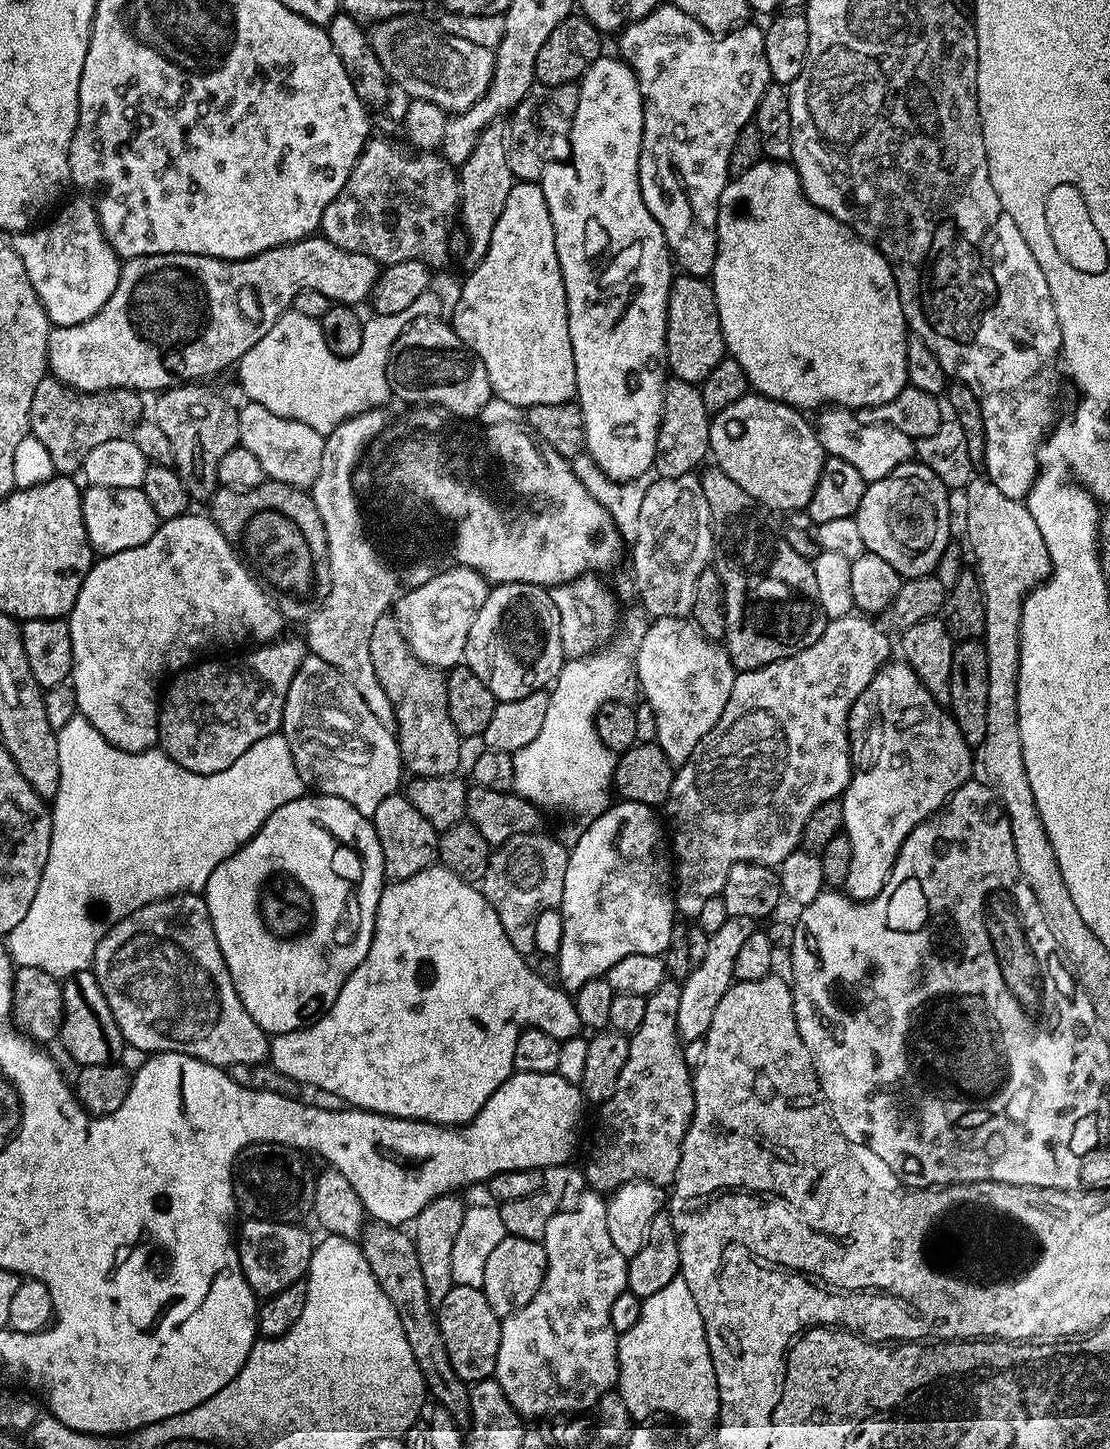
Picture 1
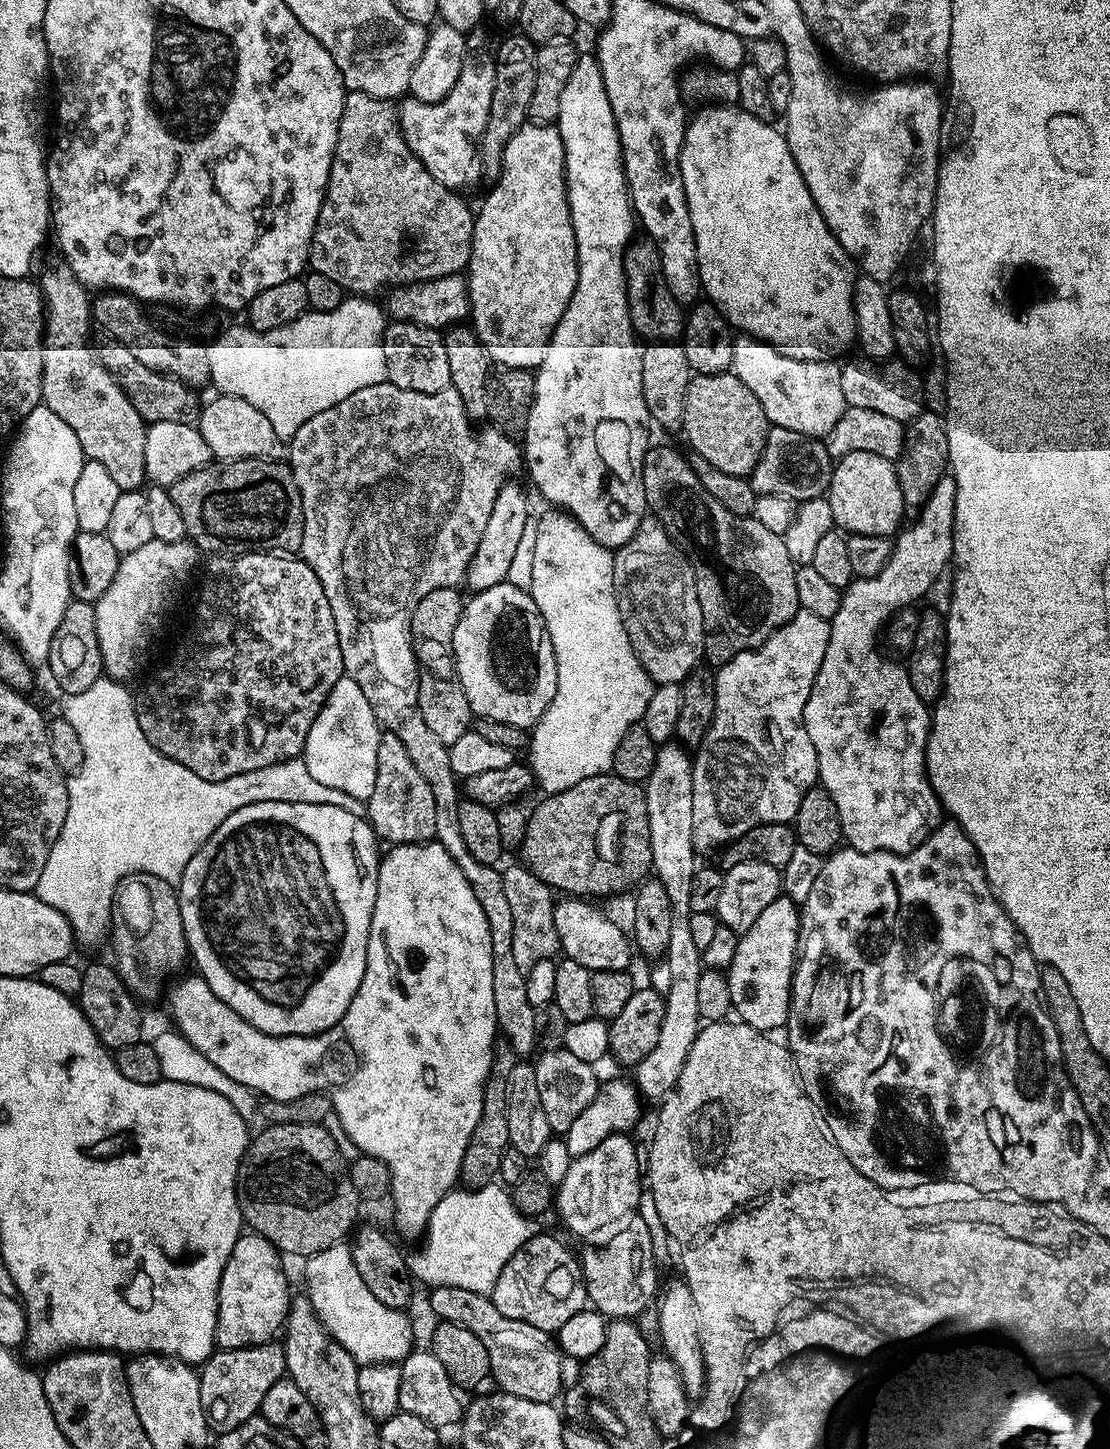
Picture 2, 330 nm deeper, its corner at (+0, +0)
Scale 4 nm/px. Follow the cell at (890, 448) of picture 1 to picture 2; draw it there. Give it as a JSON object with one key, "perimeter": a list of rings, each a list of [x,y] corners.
{"perimeter":[[[740,338],[734,343],[730,369],[758,398],[769,425],[800,432],[813,438],[827,437],[829,430],[849,408],[842,394],[841,365],[832,360],[799,360],[785,356],[781,349],[765,340]]]}

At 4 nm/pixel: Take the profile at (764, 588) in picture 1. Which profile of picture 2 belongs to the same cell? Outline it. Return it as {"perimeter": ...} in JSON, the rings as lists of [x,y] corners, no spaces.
{"perimeter":[[[668,444],[649,447],[642,462],[642,486],[648,508],[663,508],[670,514],[667,530],[673,538],[692,536],[690,559],[696,569],[698,606],[702,606],[704,622],[704,660],[719,666],[730,662],[738,654],[758,647],[771,632],[777,632],[794,614],[801,611],[796,586],[797,565],[793,564],[786,550],[781,533],[766,530],[762,522],[747,516],[732,514],[708,494],[698,480],[698,475],[688,465],[687,457]]]}

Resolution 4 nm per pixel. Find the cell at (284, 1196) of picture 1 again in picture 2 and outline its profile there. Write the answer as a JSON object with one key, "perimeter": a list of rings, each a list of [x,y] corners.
{"perimeter":[[[324,1124],[264,1126],[257,1136],[255,1133],[251,1137],[236,1171],[236,1201],[243,1223],[247,1227],[249,1224],[255,1235],[269,1240],[285,1257],[307,1258],[341,1243],[353,1231],[356,1207],[362,1204],[351,1181],[349,1161],[345,1160],[342,1150],[334,1142],[332,1132],[326,1129]]]}

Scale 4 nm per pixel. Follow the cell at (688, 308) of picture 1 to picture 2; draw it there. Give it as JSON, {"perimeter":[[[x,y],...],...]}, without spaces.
{"perimeter":[[[647,238],[633,239],[624,252],[624,281],[628,287],[628,313],[632,319],[632,331],[637,337],[648,342],[672,342],[684,335],[685,309],[670,294],[670,290],[664,285],[662,274],[662,258],[659,256],[658,246],[653,240]]]}

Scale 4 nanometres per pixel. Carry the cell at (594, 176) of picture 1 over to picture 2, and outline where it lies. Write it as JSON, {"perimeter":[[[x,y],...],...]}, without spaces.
{"perimeter":[[[581,55],[576,64],[570,70],[570,78],[566,78],[566,90],[562,90],[562,110],[558,127],[562,134],[562,146],[564,147],[564,178],[568,186],[568,205],[572,215],[572,225],[576,235],[576,249],[578,250],[578,282],[558,326],[552,332],[552,338],[548,342],[548,349],[542,358],[539,368],[535,369],[536,385],[534,386],[534,398],[532,409],[528,415],[528,421],[522,433],[522,464],[528,467],[528,476],[532,484],[549,500],[549,505],[563,510],[571,516],[594,538],[600,545],[609,550],[617,550],[630,542],[638,530],[640,521],[645,519],[648,503],[642,486],[642,462],[648,452],[648,428],[650,429],[650,417],[646,410],[646,402],[642,398],[642,348],[638,343],[638,337],[632,331],[632,319],[628,313],[628,287],[624,281],[624,252],[633,239],[632,224],[634,228],[634,213],[632,201],[628,194],[628,182],[624,178],[623,158],[620,156],[620,135],[614,118],[614,110],[610,110],[610,98],[606,94],[606,86],[602,78],[600,62],[595,55]]]}

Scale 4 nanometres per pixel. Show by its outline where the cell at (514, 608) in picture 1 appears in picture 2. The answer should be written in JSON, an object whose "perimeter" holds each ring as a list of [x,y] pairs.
{"perimeter":[[[510,583],[495,584],[467,597],[458,626],[454,626],[452,659],[455,679],[460,681],[472,708],[473,717],[493,720],[510,726],[531,729],[542,718],[554,698],[558,686],[558,666],[554,646],[544,625],[542,614],[534,602],[531,591],[524,591]]]}

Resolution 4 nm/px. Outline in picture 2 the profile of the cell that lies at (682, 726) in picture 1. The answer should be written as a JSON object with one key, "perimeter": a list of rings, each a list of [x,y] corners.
{"perimeter":[[[669,742],[657,747],[654,770],[648,776],[646,783],[643,785],[643,790],[644,797],[646,798],[646,814],[648,815],[648,821],[650,822],[650,854],[652,855],[651,871],[655,874],[655,877],[660,880],[661,884],[664,885],[666,893],[668,893],[668,898],[670,898],[671,917],[673,919],[670,928],[690,928],[690,916],[692,914],[690,910],[690,886],[694,881],[694,876],[698,869],[698,862],[696,862],[698,849],[694,846],[694,842],[692,841],[692,831],[694,830],[694,782],[692,781],[692,763],[687,749],[681,743]]]}

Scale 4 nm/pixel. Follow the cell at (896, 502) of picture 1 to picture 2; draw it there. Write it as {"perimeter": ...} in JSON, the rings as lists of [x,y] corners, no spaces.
{"perimeter":[[[851,452],[839,457],[832,470],[826,499],[830,502],[833,525],[854,536],[891,537],[906,515],[895,463],[878,454]]]}

